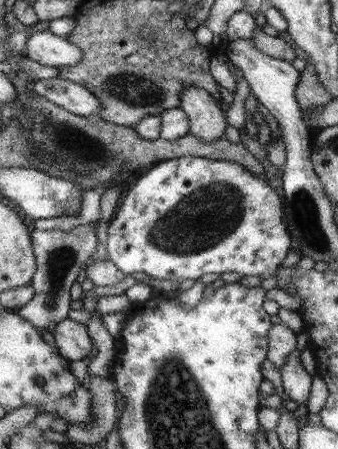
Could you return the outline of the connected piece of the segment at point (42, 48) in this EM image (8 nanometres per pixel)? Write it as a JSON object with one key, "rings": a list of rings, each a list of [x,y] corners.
{"rings":[[[49,29],[32,32],[26,43],[23,54],[43,66],[71,66],[77,64],[82,57],[77,46],[66,37],[53,34]]]}

